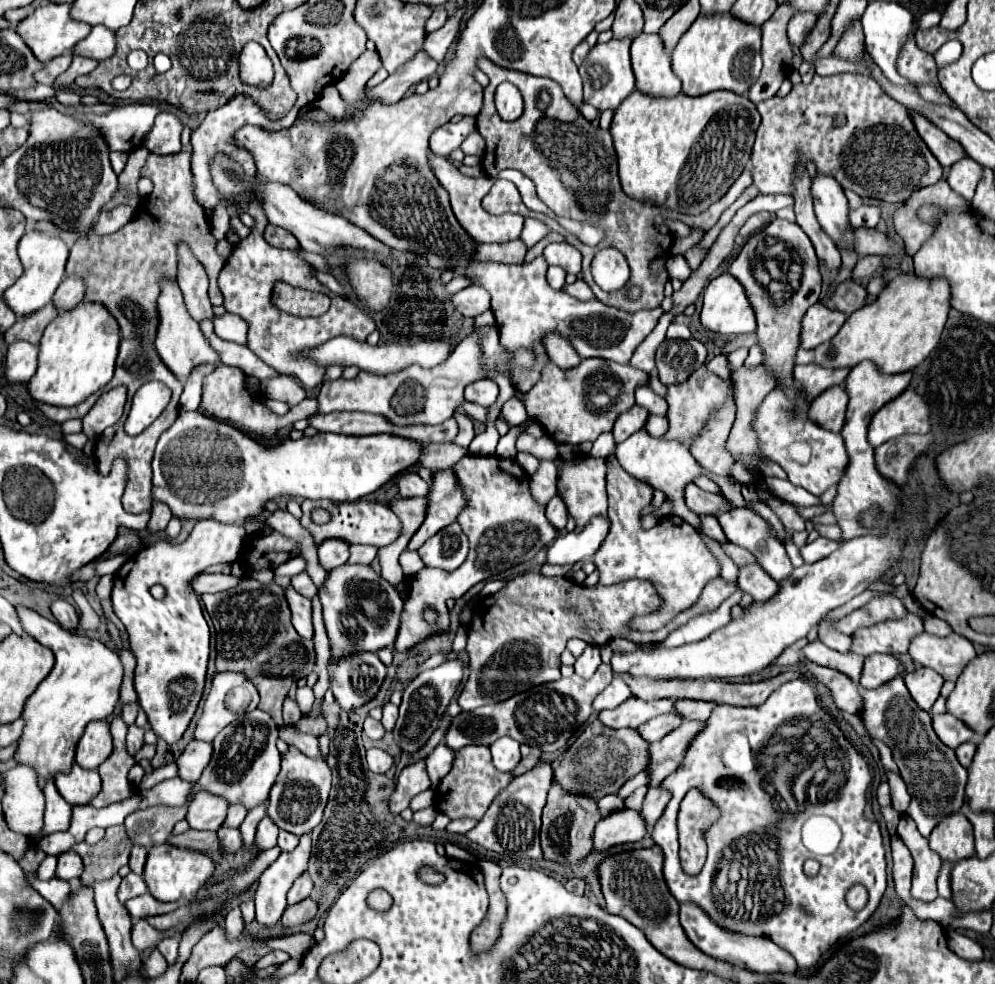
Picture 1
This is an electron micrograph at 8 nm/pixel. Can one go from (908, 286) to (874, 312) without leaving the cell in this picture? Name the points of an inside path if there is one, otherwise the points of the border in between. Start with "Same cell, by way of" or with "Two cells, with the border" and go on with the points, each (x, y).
Same cell, by way of (889, 304)

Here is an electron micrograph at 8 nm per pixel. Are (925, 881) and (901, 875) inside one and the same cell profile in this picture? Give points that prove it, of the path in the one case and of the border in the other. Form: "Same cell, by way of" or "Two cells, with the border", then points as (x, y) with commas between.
Two cells, with the border (896, 834), (903, 840), (907, 849), (909, 849), (914, 861), (912, 887), (910, 888), (912, 900)

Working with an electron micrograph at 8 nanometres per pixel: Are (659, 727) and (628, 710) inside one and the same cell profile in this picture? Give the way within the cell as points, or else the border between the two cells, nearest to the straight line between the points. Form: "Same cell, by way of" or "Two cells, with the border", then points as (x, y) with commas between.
Two cells, with the border (637, 729), (639, 725), (645, 724), (649, 719), (653, 719), (653, 717), (676, 712)

